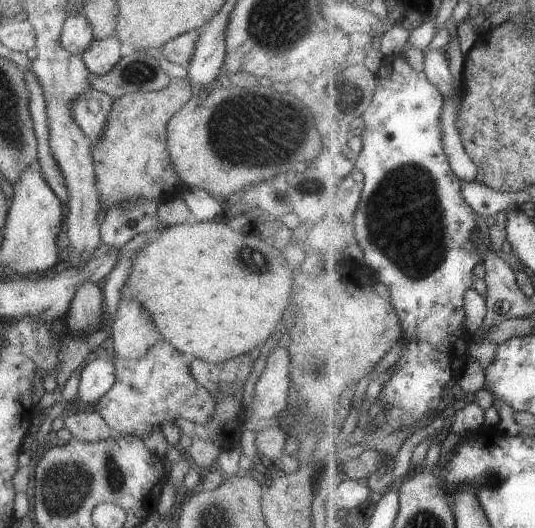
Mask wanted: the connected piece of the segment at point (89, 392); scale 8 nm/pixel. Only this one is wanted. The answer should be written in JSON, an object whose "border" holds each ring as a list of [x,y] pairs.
{"border":[[[99,352],[94,360],[82,368],[76,394],[82,402],[94,405],[114,384],[115,372],[111,360]]]}

